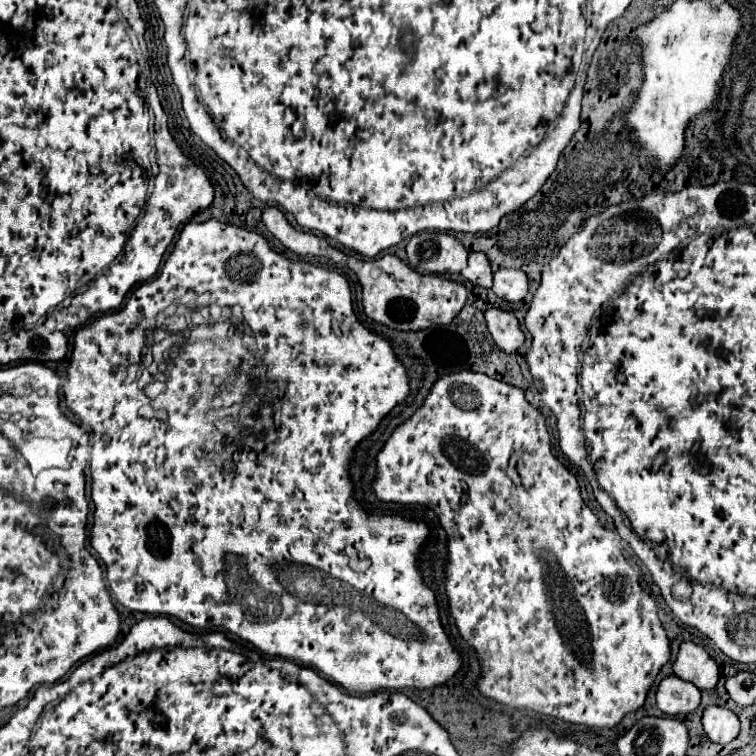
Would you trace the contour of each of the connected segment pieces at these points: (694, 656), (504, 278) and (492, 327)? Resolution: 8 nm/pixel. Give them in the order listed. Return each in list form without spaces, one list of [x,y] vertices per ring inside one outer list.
[[[683,642],[673,662],[673,672],[683,680],[693,682],[701,690],[715,688],[719,680],[719,668],[713,658],[695,642]]]
[[[501,268],[493,278],[493,292],[507,302],[521,302],[529,292],[527,274],[519,268]]]
[[[489,308],[485,312],[487,328],[495,340],[495,344],[505,352],[517,352],[519,346],[525,342],[525,334],[519,328],[517,318],[501,308]]]

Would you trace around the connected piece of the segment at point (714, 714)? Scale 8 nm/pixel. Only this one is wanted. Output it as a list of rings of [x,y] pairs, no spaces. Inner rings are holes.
[[[707,706],[701,716],[705,734],[717,744],[729,744],[739,734],[737,716],[725,706]]]

